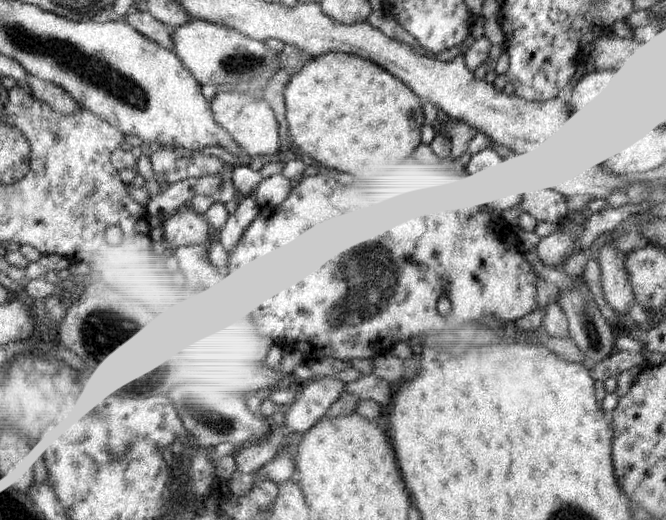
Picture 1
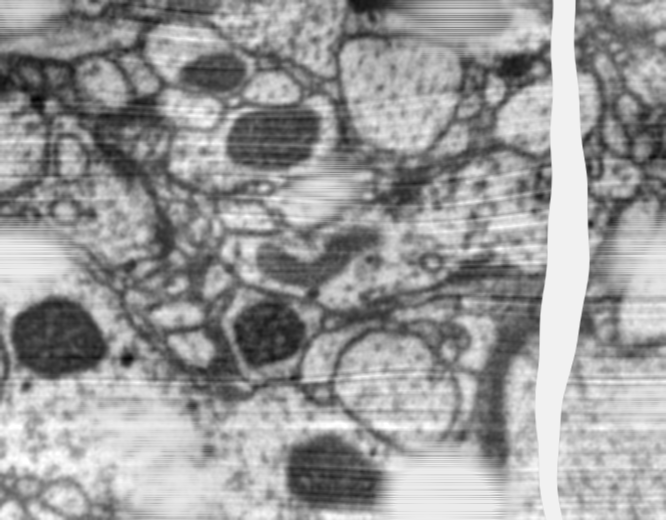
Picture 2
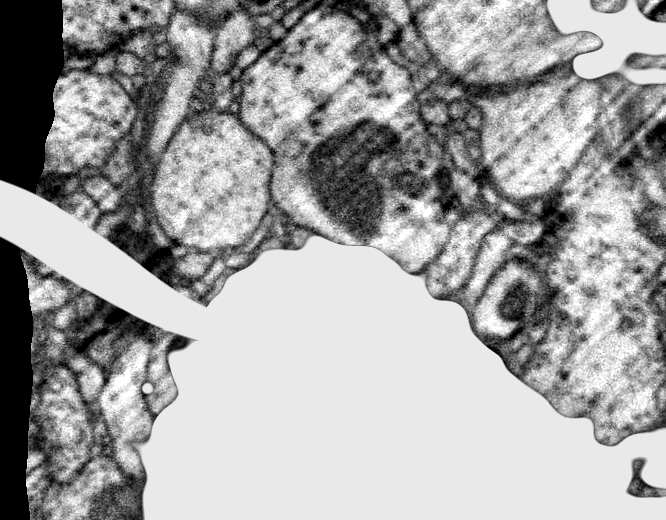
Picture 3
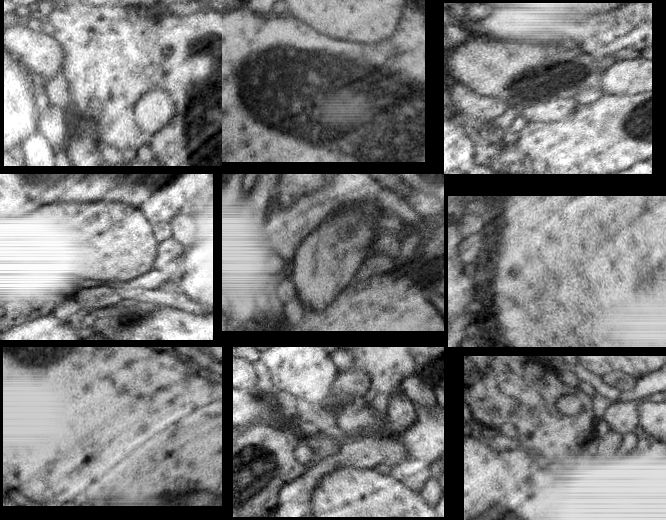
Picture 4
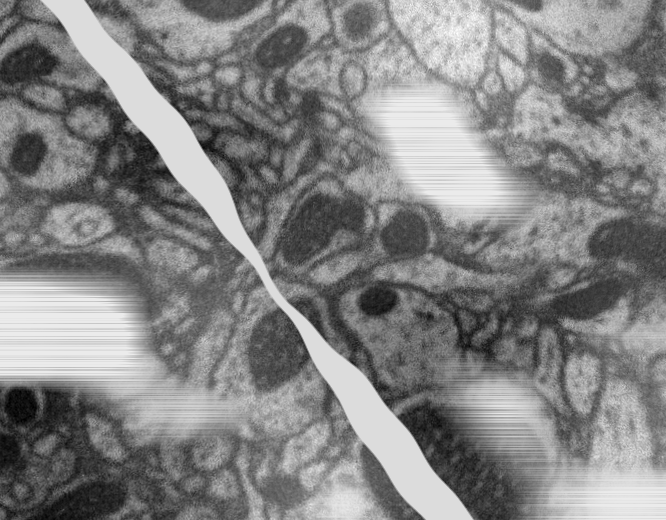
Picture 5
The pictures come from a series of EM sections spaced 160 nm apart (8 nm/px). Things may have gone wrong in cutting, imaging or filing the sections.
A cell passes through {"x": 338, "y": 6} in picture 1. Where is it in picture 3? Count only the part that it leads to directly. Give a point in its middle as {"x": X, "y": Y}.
{"x": 104, "y": 192}

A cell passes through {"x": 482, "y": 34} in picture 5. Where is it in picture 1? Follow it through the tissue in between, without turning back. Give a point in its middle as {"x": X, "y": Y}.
{"x": 349, "y": 115}

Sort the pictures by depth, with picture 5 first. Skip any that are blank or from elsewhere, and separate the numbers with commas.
5, 4, 2, 3, 1

